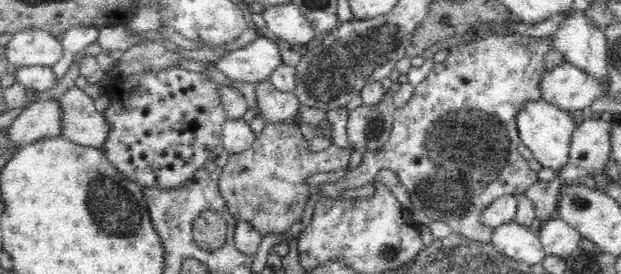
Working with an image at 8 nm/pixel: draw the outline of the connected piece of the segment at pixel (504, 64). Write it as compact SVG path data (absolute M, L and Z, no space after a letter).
M504 31L502 34L489 34L489 36L478 37L474 42L450 47L448 49L449 54L447 58L441 63L434 63L429 74L415 87L411 100L409 100L405 106L395 111L391 135L389 141L382 146L383 150L381 150L381 153L374 154L371 151L365 151L362 156L362 162L356 169L353 169L348 174L347 179L339 181L336 185L319 186L319 192L317 193L319 198L337 197L342 191L367 186L367 184L371 184L378 170L387 168L387 170L392 170L398 176L400 183L409 192L412 208L420 209L422 215L430 219L446 222L453 229L453 233L461 233L463 236L468 236L471 240L484 241L485 244L491 243L494 228L485 227L479 223L479 218L481 218L483 210L499 197L524 193L532 184L535 184L535 182L539 180L537 177L538 172L533 171L533 169L529 167L528 161L523 159L517 150L517 146L519 146L522 141L516 122L517 115L520 114L523 104L529 101L535 102L541 100L541 91L538 90L538 84L539 80L541 80L541 76L543 76L543 72L546 71L544 56L547 51L553 49L553 41L554 38L552 38L552 35L548 38L543 38L543 41L541 41L539 37L527 37L519 33Z

